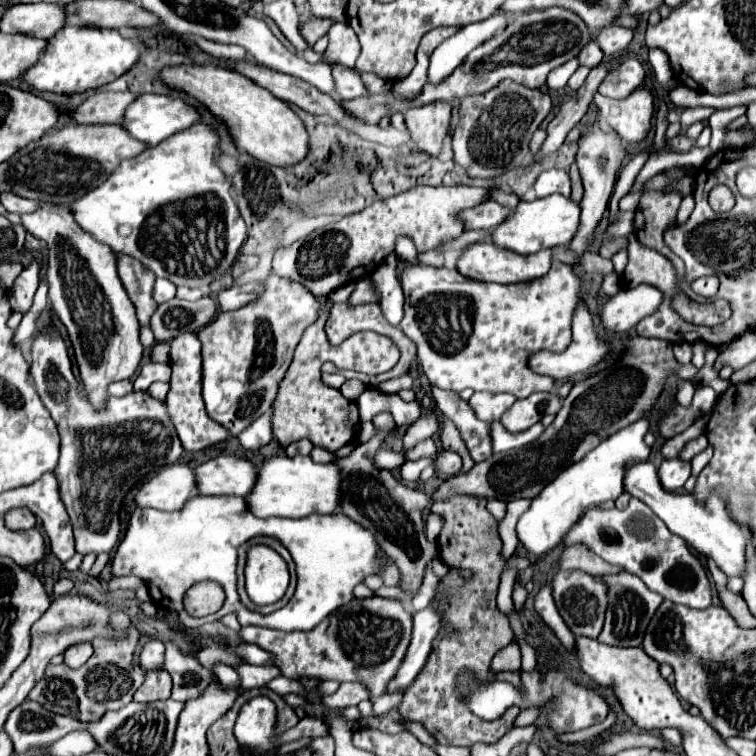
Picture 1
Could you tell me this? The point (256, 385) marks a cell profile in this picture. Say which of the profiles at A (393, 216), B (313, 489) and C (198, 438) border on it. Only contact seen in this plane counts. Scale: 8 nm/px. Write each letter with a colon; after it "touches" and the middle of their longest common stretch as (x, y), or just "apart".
A: touches (300, 283)
B: apart
C: touches (201, 389)

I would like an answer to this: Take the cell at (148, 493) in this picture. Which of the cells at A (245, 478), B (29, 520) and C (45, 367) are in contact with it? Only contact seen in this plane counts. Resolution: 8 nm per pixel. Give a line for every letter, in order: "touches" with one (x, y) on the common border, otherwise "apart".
A: touches (195, 479)
B: apart
C: touches (155, 473)

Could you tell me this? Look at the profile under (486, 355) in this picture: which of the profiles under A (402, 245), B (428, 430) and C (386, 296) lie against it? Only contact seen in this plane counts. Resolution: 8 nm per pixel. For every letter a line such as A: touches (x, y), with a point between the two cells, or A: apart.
A: touches (410, 263)
B: apart
C: touches (402, 293)

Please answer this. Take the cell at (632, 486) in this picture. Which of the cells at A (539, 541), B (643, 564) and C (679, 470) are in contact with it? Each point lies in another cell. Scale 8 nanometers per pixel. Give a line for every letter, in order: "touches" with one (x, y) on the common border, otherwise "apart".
A: touches (626, 470)
B: touches (653, 512)
C: touches (662, 485)

